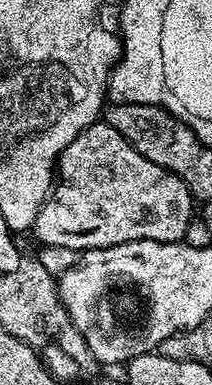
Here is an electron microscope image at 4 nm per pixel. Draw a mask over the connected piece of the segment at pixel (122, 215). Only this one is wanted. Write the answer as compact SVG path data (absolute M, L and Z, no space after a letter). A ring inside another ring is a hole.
M103 119L67 143L57 158L55 173L60 180L39 207L31 230L41 245L84 251L128 241L180 241L195 217L195 198L187 183L139 155Z

